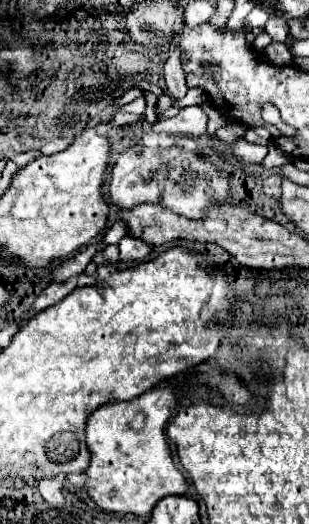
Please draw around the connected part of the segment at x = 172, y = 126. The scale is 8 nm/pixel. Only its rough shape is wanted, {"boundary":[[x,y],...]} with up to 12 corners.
{"boundary":[[186,106],[152,125],[156,133],[204,134],[206,114]]}

